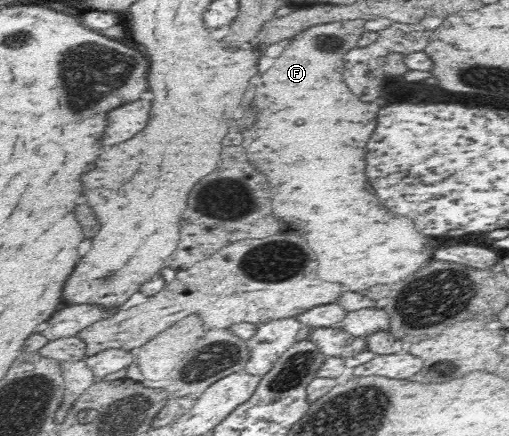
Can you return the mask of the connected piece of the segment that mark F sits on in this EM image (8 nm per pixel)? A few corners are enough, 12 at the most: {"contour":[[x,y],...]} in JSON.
{"contour":[[288,44],[255,84],[249,162],[318,276],[364,293],[431,260],[365,190],[385,98]]}

